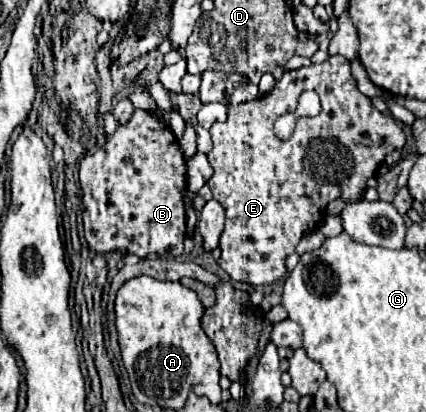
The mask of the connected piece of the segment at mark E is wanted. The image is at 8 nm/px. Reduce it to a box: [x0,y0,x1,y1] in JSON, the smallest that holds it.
[208,56,406,284]

